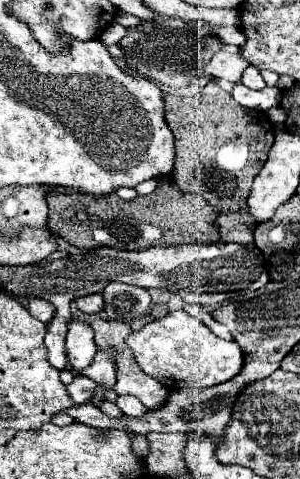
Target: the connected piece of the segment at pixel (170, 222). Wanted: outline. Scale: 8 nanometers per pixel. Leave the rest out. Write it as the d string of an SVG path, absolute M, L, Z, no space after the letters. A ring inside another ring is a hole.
M169 176L159 178L159 184L157 178L145 180L135 190L147 196L137 196L135 200L127 202L121 200L117 194L111 194L109 198L85 198L85 194L49 192L45 196L49 204L47 226L55 236L77 248L111 246L119 250L145 250L151 246L177 246L189 242L209 244L219 240L217 228L213 226L217 212L213 206L207 204L203 196L181 194L177 184ZM97 230L105 230L105 242L95 238Z

